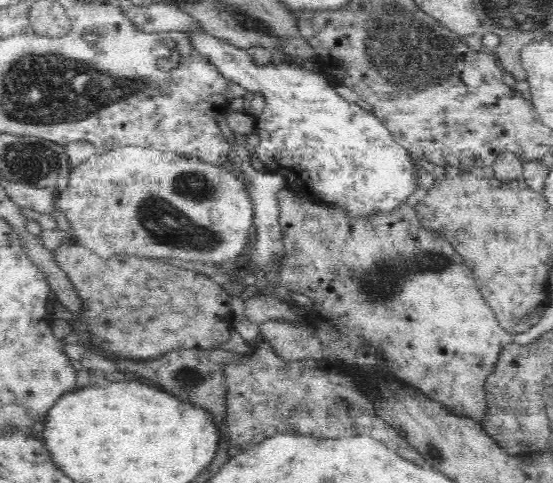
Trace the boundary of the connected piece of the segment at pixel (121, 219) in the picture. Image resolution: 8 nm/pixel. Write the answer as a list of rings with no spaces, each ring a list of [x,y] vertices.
[[[129,145],[102,154],[94,153],[80,165],[73,166],[73,170],[69,175],[68,188],[59,191],[57,207],[64,213],[64,217],[68,219],[76,243],[83,245],[86,249],[92,250],[99,257],[109,259],[117,254],[127,254],[140,258],[152,258],[160,260],[163,258],[177,258],[184,262],[200,262],[204,264],[214,265],[236,265],[235,268],[241,269],[245,263],[247,249],[253,240],[254,235],[254,204],[250,199],[250,194],[246,194],[245,180],[240,174],[239,176],[230,172],[226,166],[212,165],[205,161],[200,161],[197,157],[188,157],[178,153],[168,153],[152,148],[144,148],[143,146]]]

